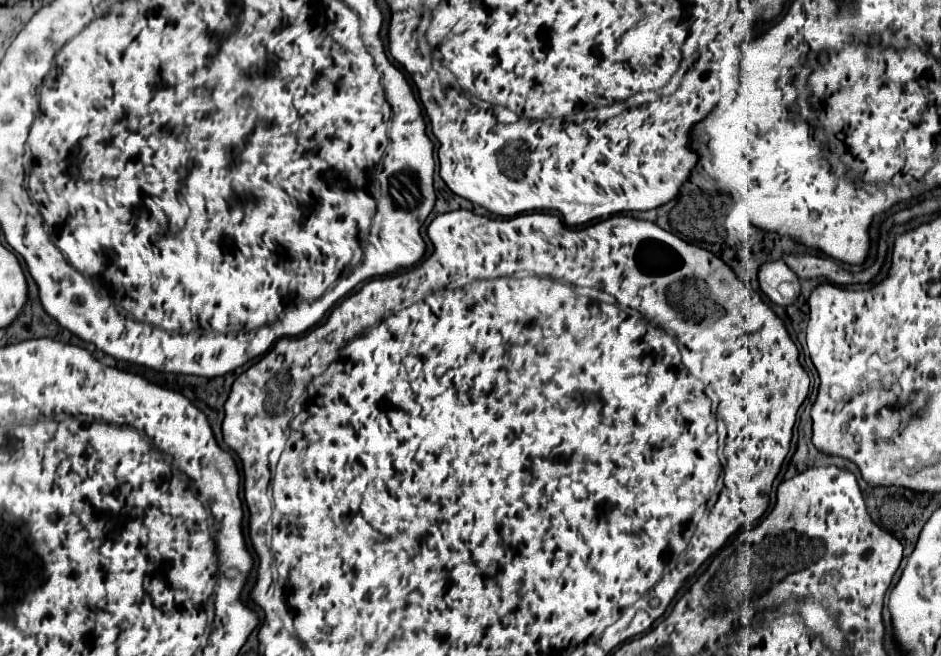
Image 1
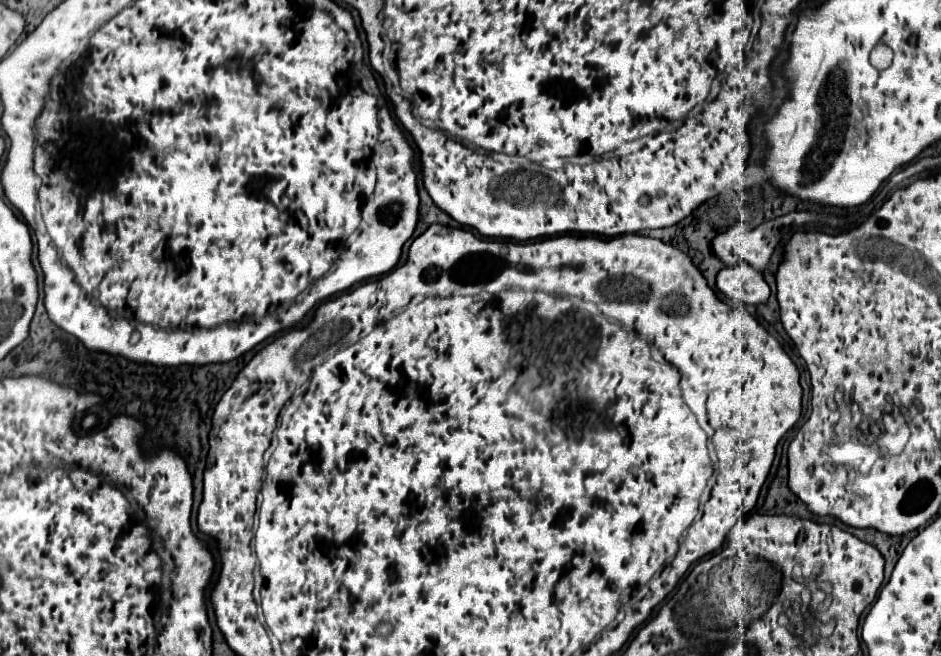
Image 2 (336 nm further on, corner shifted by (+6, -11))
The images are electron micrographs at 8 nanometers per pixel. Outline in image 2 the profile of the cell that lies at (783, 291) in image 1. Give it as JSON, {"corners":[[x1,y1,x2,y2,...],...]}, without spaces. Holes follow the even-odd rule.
{"corners":[[749,264,723,268,717,276,717,288,721,290,729,304,737,307,746,304,751,306,765,304,771,294,763,274,751,268]]}

